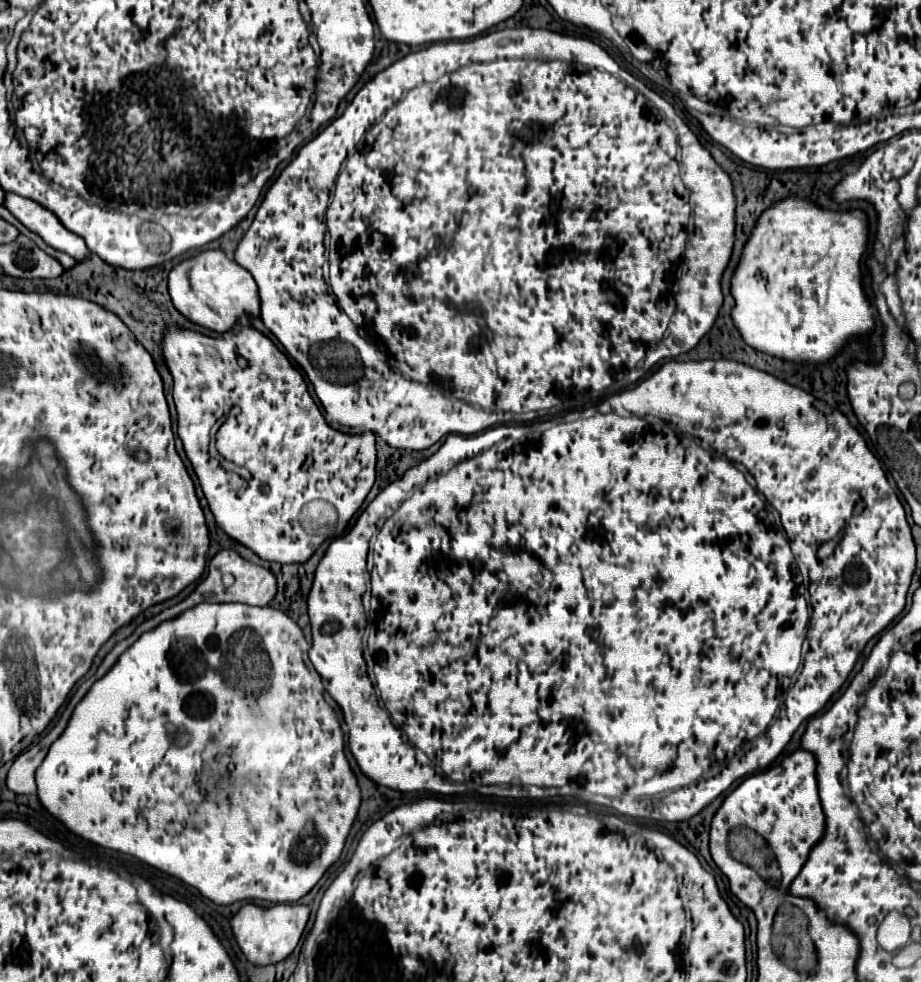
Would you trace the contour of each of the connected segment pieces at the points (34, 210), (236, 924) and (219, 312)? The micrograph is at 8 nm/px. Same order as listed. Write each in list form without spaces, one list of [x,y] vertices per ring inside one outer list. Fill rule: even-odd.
[[[7,193],[5,207],[9,207],[9,211],[23,225],[27,225],[29,231],[35,231],[49,247],[71,255],[79,263],[83,259],[87,259],[89,249],[87,249],[85,241],[79,235],[67,231],[61,225],[61,221],[55,219],[55,215],[51,211],[47,211],[45,207],[37,205],[31,199],[21,199],[19,195],[11,195],[11,193]]]
[[[253,903],[243,905],[235,917],[231,919],[233,933],[237,937],[239,947],[247,955],[247,959],[255,965],[273,965],[283,961],[299,943],[301,933],[307,925],[311,907],[301,905],[301,903],[291,903],[291,905],[271,905],[271,907],[259,907]]]
[[[201,251],[177,263],[169,273],[169,295],[187,321],[215,333],[229,333],[239,323],[259,317],[259,291],[251,273],[229,261],[223,251]]]

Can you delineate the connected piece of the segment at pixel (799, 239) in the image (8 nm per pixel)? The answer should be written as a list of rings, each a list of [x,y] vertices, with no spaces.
[[[789,197],[789,199],[783,199],[775,205],[771,205],[759,217],[759,221],[751,233],[751,239],[747,241],[747,245],[743,249],[741,263],[735,271],[735,275],[731,277],[731,295],[735,299],[735,307],[731,311],[731,317],[735,321],[735,327],[743,335],[745,343],[763,351],[763,353],[781,357],[781,359],[799,361],[799,363],[825,363],[837,353],[837,349],[849,337],[869,333],[873,329],[873,309],[871,309],[871,303],[867,301],[863,287],[861,287],[861,257],[865,253],[865,247],[867,247],[867,215],[863,211],[823,211],[815,203],[801,199],[801,197]]]

